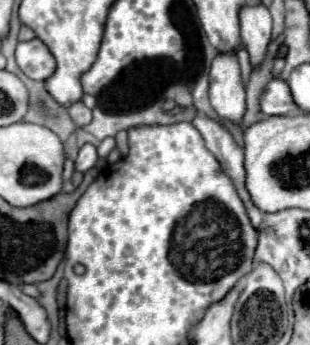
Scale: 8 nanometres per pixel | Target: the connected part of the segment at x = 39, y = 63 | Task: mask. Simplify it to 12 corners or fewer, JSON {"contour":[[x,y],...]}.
{"contour":[[40,39],[18,43],[16,63],[30,79],[56,69]]}

